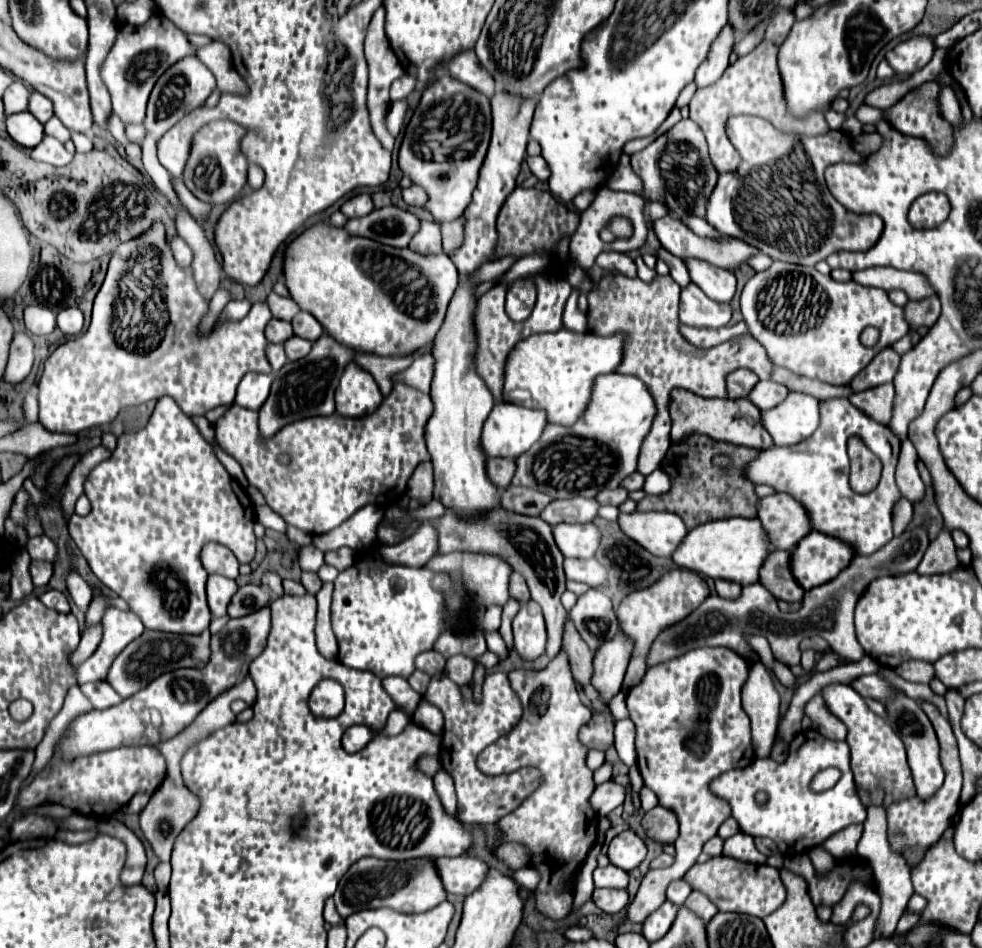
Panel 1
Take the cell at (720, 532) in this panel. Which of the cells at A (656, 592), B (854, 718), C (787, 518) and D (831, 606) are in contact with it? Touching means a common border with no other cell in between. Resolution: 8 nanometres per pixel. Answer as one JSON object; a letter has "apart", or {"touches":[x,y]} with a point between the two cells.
{"A":{"touches":[691,570]},"B":"apart","C":{"touches":[765,531]},"D":{"touches":[750,583]}}

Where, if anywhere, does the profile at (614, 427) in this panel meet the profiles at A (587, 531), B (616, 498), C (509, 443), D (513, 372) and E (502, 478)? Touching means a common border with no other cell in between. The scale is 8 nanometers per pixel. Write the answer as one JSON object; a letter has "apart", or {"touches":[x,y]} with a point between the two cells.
{"A":"apart","B":{"touches":[607,488]},"C":{"touches":[534,443]},"D":{"touches":[587,404]},"E":{"touches":[514,471]}}

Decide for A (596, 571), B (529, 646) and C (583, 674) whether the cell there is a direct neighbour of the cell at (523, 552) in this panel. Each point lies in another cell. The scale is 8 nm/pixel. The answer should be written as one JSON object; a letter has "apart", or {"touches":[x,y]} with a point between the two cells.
{"A":{"touches":[564,583]},"B":{"touches":[544,622]},"C":{"touches":[562,633]}}

